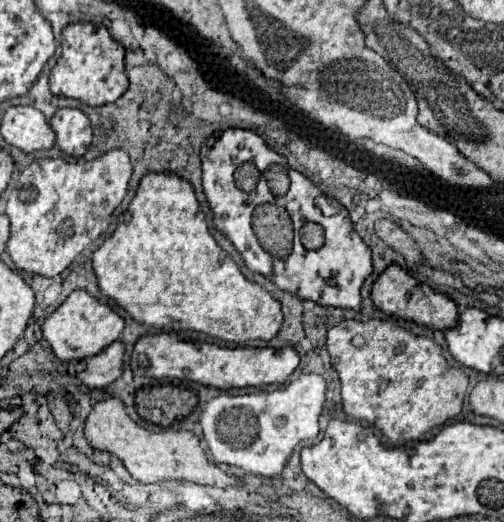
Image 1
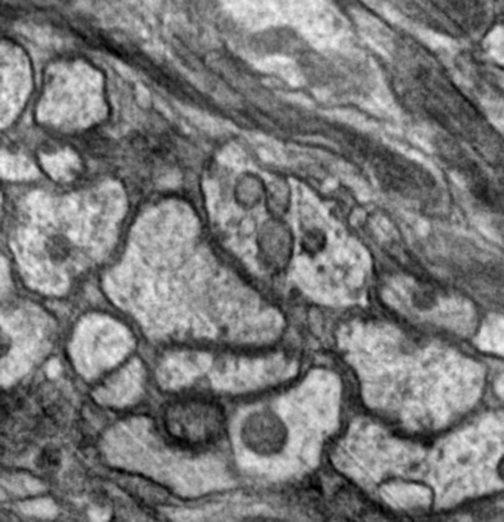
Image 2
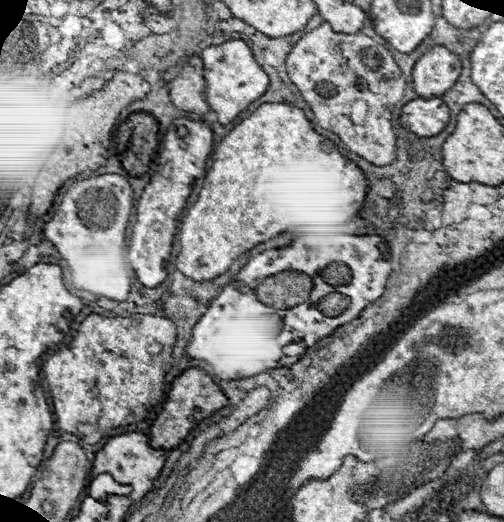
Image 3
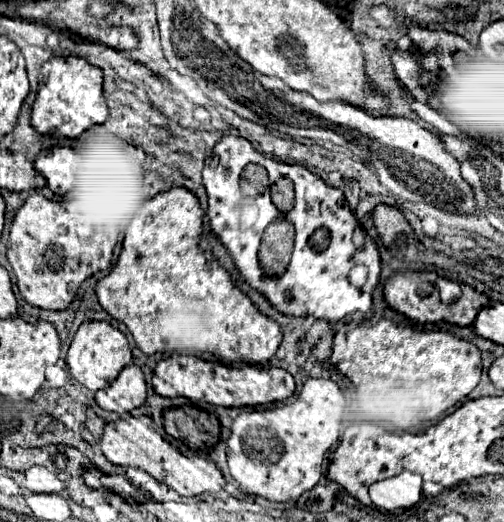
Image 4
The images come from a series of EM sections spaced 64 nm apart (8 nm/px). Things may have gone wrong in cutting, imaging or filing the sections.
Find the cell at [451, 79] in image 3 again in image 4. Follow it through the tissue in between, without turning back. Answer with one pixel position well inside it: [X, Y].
[7, 170]

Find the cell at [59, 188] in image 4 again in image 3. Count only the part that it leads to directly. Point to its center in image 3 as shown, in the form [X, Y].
[426, 118]

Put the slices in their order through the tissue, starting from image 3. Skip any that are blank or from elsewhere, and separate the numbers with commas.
3, 1, 2, 4

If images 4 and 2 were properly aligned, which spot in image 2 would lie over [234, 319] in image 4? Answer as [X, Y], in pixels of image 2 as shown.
[242, 312]

